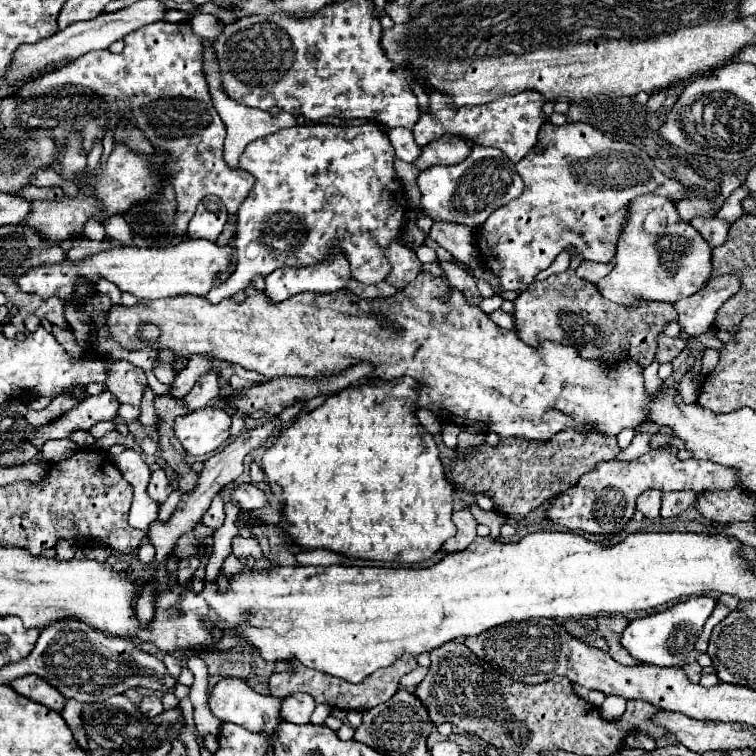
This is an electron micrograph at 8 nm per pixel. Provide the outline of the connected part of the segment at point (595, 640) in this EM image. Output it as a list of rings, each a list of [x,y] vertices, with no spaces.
[[[592,616],[592,618],[580,618],[580,620],[568,620],[564,628],[594,646],[604,646],[612,658],[616,658],[620,664],[634,666],[638,660],[634,660],[626,648],[620,644],[620,636],[626,628],[628,620],[624,616]]]

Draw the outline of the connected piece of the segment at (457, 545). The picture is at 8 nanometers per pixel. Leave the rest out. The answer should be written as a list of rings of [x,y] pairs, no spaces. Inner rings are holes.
[[[468,508],[456,510],[456,512],[452,514],[452,522],[456,524],[456,530],[458,530],[458,532],[456,532],[456,536],[448,538],[448,540],[442,544],[442,548],[440,548],[442,554],[444,554],[444,552],[460,552],[460,550],[468,548],[468,546],[472,544],[472,540],[476,538],[476,520],[474,520],[474,516],[470,514]]]

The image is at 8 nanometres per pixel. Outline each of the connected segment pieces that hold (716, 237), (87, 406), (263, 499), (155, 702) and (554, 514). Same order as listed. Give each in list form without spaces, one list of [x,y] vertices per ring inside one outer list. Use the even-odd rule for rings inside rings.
[[[696,218],[690,224],[702,234],[702,238],[712,248],[716,248],[728,240],[728,222],[722,218]]]
[[[104,390],[102,394],[90,396],[80,406],[62,414],[56,422],[48,424],[32,442],[36,448],[42,448],[42,442],[46,442],[48,438],[66,438],[76,428],[88,430],[96,422],[112,420],[118,412],[118,406],[120,402],[108,390]]]
[[[238,484],[234,490],[232,490],[232,500],[242,508],[242,510],[256,510],[256,508],[266,508],[270,502],[268,502],[268,496],[264,490],[260,490],[256,484]]]
[[[144,696],[144,700],[140,702],[140,712],[144,714],[144,716],[158,716],[160,712],[162,712],[162,702],[160,702],[160,696]]]
[[[656,448],[638,460],[632,462],[600,462],[592,472],[586,472],[578,486],[562,492],[554,504],[548,508],[548,518],[564,528],[580,528],[588,534],[616,534],[620,532],[626,522],[632,518],[636,508],[636,498],[648,488],[658,488],[662,492],[670,490],[694,490],[694,492],[708,492],[708,490],[732,490],[740,482],[736,468],[720,466],[710,460],[678,460],[672,454],[666,454],[662,448]]]

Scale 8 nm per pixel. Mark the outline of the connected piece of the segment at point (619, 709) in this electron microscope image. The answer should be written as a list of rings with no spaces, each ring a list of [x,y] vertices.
[[[606,696],[604,704],[600,706],[600,714],[606,718],[606,720],[616,720],[616,716],[622,716],[624,714],[624,708],[626,708],[626,698],[620,698],[620,696]]]

